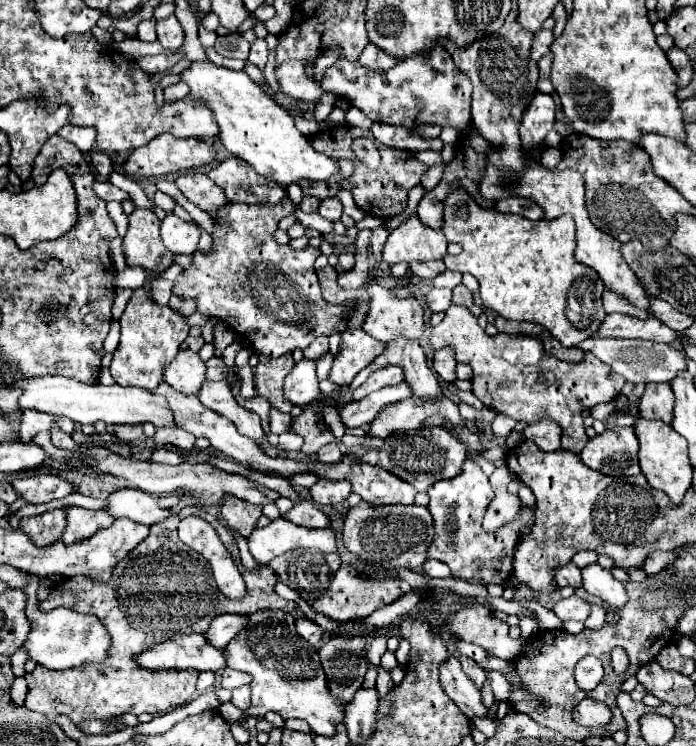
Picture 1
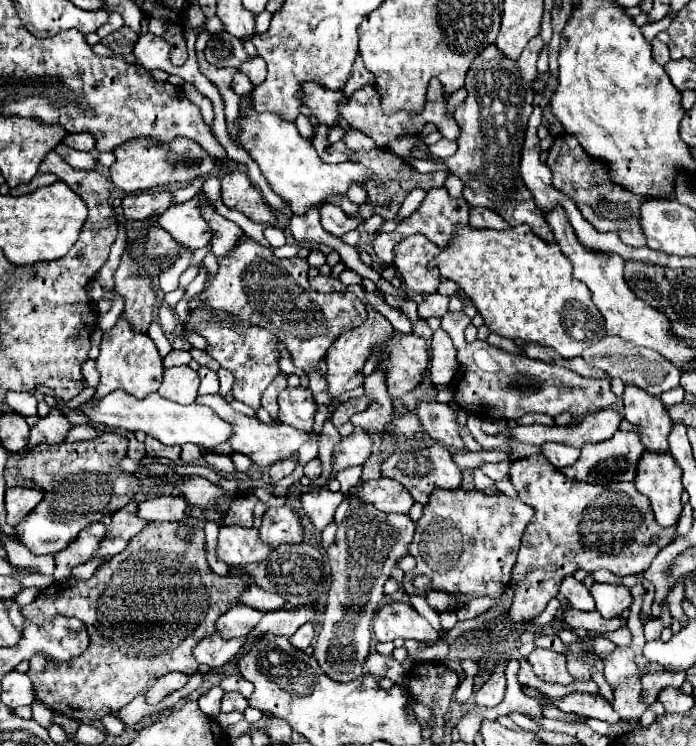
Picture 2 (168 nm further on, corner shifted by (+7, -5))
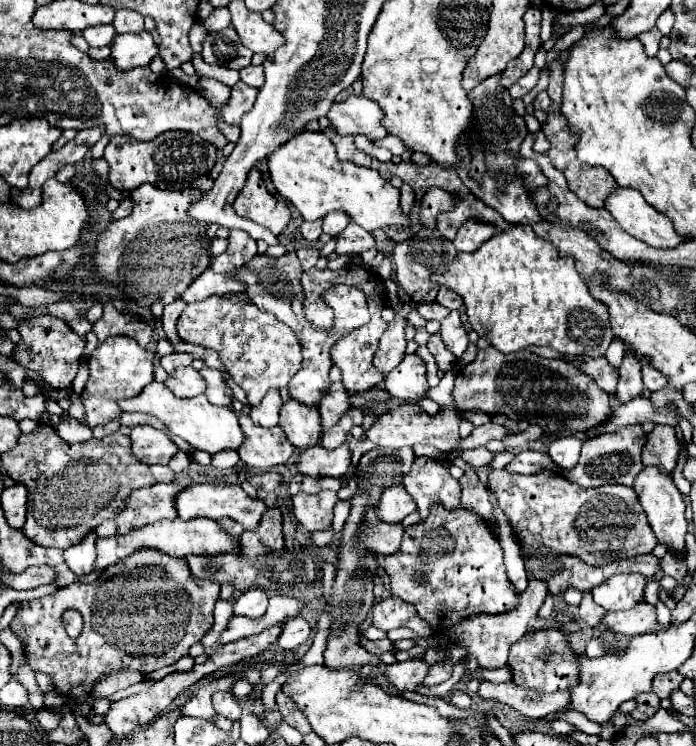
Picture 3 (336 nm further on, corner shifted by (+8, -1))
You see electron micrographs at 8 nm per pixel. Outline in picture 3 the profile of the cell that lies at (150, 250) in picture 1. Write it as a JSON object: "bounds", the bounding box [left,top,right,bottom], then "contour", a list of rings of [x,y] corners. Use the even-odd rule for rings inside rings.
{"bounds":[92,303,154,347],"contour":[[[112,303],[104,305],[104,315],[94,323],[92,331],[96,333],[98,343],[104,343],[108,337],[114,337],[114,335],[124,335],[124,337],[136,339],[140,343],[140,347],[146,347],[154,333],[154,329],[148,327],[144,321],[118,313],[112,307]]]}

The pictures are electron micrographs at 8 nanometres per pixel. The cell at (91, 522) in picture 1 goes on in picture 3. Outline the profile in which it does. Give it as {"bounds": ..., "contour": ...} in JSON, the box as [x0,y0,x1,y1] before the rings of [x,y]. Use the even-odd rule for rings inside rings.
{"bounds":[64,533,96,575],"contour":[[[90,533],[80,543],[72,545],[70,549],[64,551],[66,565],[76,575],[88,575],[94,571],[94,559],[96,559],[96,545],[94,543],[96,543],[96,535]]]}

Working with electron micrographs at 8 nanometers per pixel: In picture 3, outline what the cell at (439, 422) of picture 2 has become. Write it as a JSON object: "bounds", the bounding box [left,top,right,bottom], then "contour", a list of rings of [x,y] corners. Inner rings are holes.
{"bounds":[460,447,494,469],"contour":[[[478,447],[478,449],[470,449],[470,451],[462,451],[460,455],[470,467],[480,469],[480,467],[490,467],[494,453],[490,453],[486,447]]]}

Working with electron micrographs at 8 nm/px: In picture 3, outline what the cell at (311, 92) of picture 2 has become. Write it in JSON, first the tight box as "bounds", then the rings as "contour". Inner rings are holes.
{"bounds":[328,95,388,141],"contour":[[[364,95],[334,103],[328,111],[328,119],[340,135],[366,135],[370,141],[380,141],[388,135],[382,127],[382,117],[380,107]]]}

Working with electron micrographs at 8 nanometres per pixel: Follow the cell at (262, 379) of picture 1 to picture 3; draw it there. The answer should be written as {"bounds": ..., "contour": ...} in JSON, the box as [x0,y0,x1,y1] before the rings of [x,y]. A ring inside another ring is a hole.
{"bounds":[250,389,282,427],"contour":[[[272,389],[272,391],[268,391],[268,395],[262,399],[260,405],[252,407],[250,417],[260,427],[274,427],[274,425],[278,425],[278,411],[280,411],[280,407],[282,407],[280,391]]]}

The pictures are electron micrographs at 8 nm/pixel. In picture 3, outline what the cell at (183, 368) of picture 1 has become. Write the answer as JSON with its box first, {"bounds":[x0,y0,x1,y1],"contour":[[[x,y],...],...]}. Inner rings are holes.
{"bounds":[166,367,204,397],"contour":[[[178,367],[174,373],[168,375],[166,387],[176,397],[196,397],[204,393],[204,377],[194,367]]]}

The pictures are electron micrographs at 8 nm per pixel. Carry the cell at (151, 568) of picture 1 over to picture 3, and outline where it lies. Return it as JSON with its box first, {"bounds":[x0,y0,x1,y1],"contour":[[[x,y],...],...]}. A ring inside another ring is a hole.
{"bounds":[10,549,218,701],"contour":[[[140,549],[104,569],[98,585],[72,583],[56,595],[22,603],[10,629],[22,641],[32,671],[48,673],[56,691],[76,701],[76,697],[90,695],[106,671],[138,669],[150,673],[176,663],[212,627],[216,601],[218,583],[194,581],[184,559]],[[66,609],[78,609],[84,617],[82,635],[76,639],[64,635],[60,617]]]}

